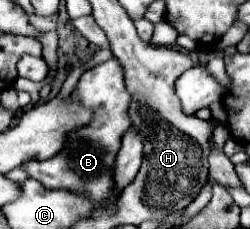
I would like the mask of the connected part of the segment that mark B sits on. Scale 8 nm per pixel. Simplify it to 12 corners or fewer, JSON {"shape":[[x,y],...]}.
{"shape":[[116,58],[86,70],[70,98],[92,122],[50,160],[20,168],[104,202],[128,120]]}

